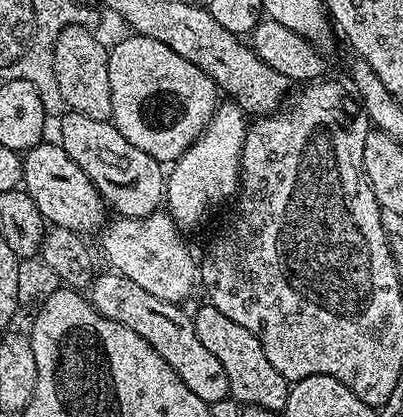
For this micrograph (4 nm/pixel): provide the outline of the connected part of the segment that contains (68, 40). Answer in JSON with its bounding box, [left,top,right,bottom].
[53,24,113,120]

